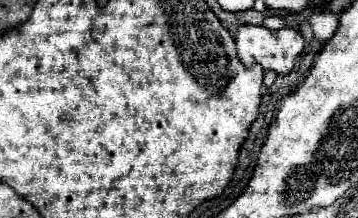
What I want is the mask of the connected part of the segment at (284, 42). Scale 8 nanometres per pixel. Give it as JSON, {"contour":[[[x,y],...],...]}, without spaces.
{"contour":[[[240,23],[234,37],[238,57],[246,67],[260,63],[262,69],[272,69],[276,73],[290,73],[294,59],[304,51],[306,45],[302,33],[290,27],[270,31],[262,25]]]}

